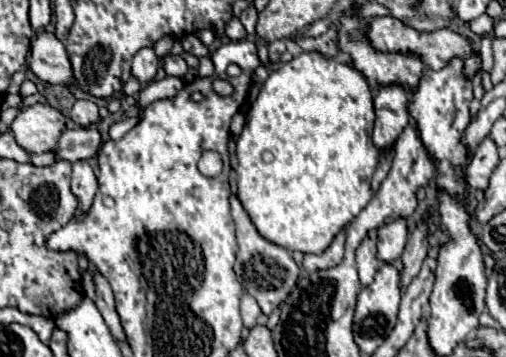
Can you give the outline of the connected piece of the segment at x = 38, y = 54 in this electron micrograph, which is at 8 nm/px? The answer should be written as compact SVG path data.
M40 32L30 48L32 72L48 84L76 84L64 44L50 32Z

